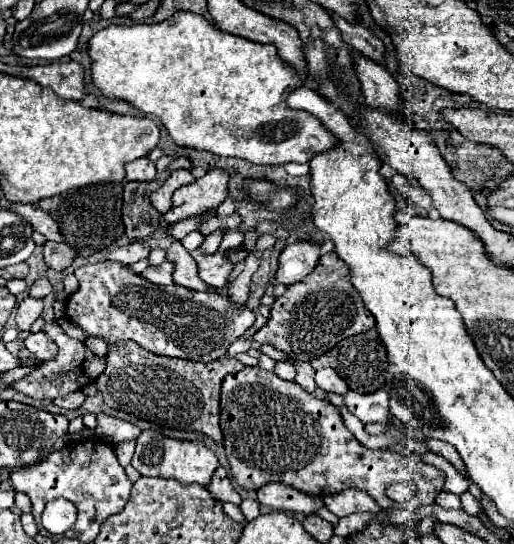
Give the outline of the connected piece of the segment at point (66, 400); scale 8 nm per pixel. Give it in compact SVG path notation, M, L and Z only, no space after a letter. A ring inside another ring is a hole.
M76 390L76 392L72 392L72 394L66 394L66 396L60 396L60 398L54 398L54 404L58 404L58 406L62 406L62 408L80 408L82 406L82 402L84 402L84 392L82 390Z

